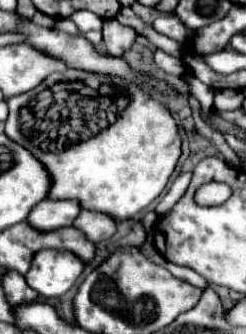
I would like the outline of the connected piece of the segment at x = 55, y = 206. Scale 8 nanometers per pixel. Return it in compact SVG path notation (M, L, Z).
M42 199L32 207L32 211L26 217L26 223L30 227L48 233L54 229L62 229L74 223L74 217L80 213L78 203L74 201L52 201L52 199Z

